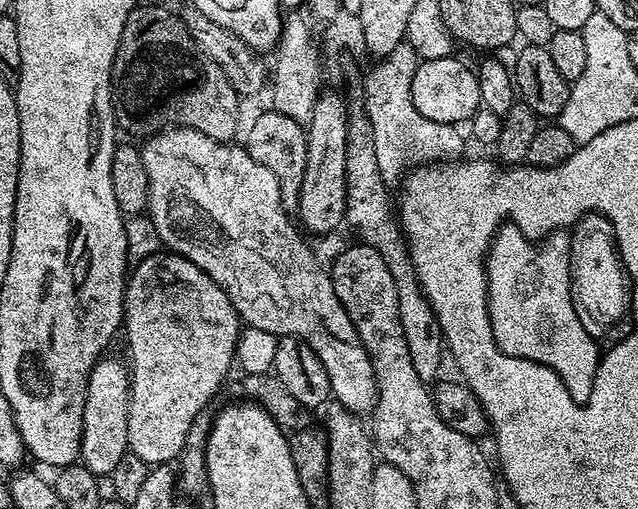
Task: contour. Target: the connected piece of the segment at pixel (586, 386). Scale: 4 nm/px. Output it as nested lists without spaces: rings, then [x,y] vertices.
[[[501,226],[492,240],[486,256],[488,272],[488,316],[496,344],[508,355],[544,364],[558,373],[575,403],[587,404],[593,393],[593,383],[602,358],[596,352],[593,332],[578,321],[578,313],[572,300],[572,274],[570,273],[570,249],[572,237],[567,230],[553,231],[543,241],[533,241],[517,227]]]

